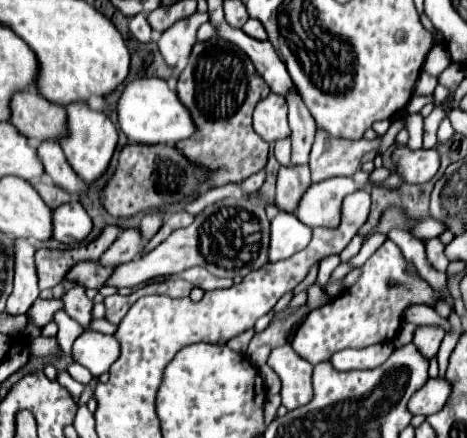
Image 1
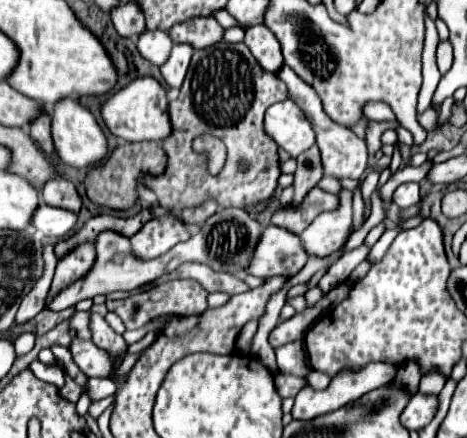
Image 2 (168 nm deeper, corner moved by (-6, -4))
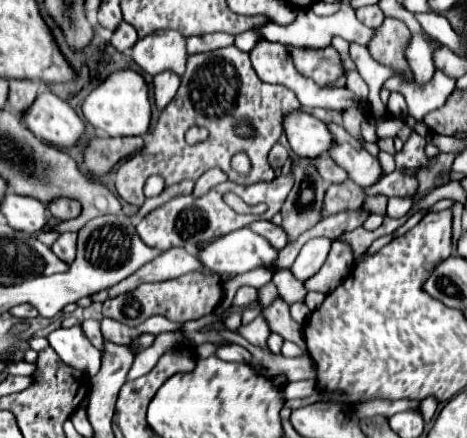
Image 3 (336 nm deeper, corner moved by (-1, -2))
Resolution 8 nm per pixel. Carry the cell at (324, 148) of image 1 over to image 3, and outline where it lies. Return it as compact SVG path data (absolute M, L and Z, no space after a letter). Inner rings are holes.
M330 123L330 131L334 133L336 145L330 149L330 157L346 169L348 177L360 187L372 187L384 173L380 161L372 157L366 149L362 149L352 135L348 135L340 125Z

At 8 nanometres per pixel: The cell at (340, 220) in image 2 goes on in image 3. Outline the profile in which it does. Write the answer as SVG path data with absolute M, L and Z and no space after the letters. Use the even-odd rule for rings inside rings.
M326 237L310 239L300 249L300 255L296 257L294 265L290 267L294 277L298 277L298 281L308 281L312 275L316 275L320 271L320 267L324 265L326 257L328 257L330 245L332 245L332 241L326 239Z

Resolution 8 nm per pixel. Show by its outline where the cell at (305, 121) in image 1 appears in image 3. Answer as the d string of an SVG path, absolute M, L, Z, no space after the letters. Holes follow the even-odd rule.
M296 159L294 165L294 187L288 193L282 205L282 229L290 237L288 243L294 243L304 231L312 229L322 221L322 201L328 189L328 183L316 173L310 159Z

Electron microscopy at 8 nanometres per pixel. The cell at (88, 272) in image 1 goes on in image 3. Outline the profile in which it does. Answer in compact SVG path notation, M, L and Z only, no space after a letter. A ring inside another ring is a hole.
M62 233L58 241L54 241L54 247L50 247L62 261L72 263L76 255L76 233Z

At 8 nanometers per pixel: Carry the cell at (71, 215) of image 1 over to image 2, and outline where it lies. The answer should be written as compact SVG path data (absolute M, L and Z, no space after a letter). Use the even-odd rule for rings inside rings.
M43 201L33 215L33 227L49 239L65 239L77 225L77 213L63 211L61 207L49 207Z

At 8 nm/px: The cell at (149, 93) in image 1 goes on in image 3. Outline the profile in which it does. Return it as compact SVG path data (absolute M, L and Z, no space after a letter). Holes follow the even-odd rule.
M120 69L110 73L82 103L82 113L92 127L106 131L110 137L146 135L150 127L150 97L148 85L132 69Z

